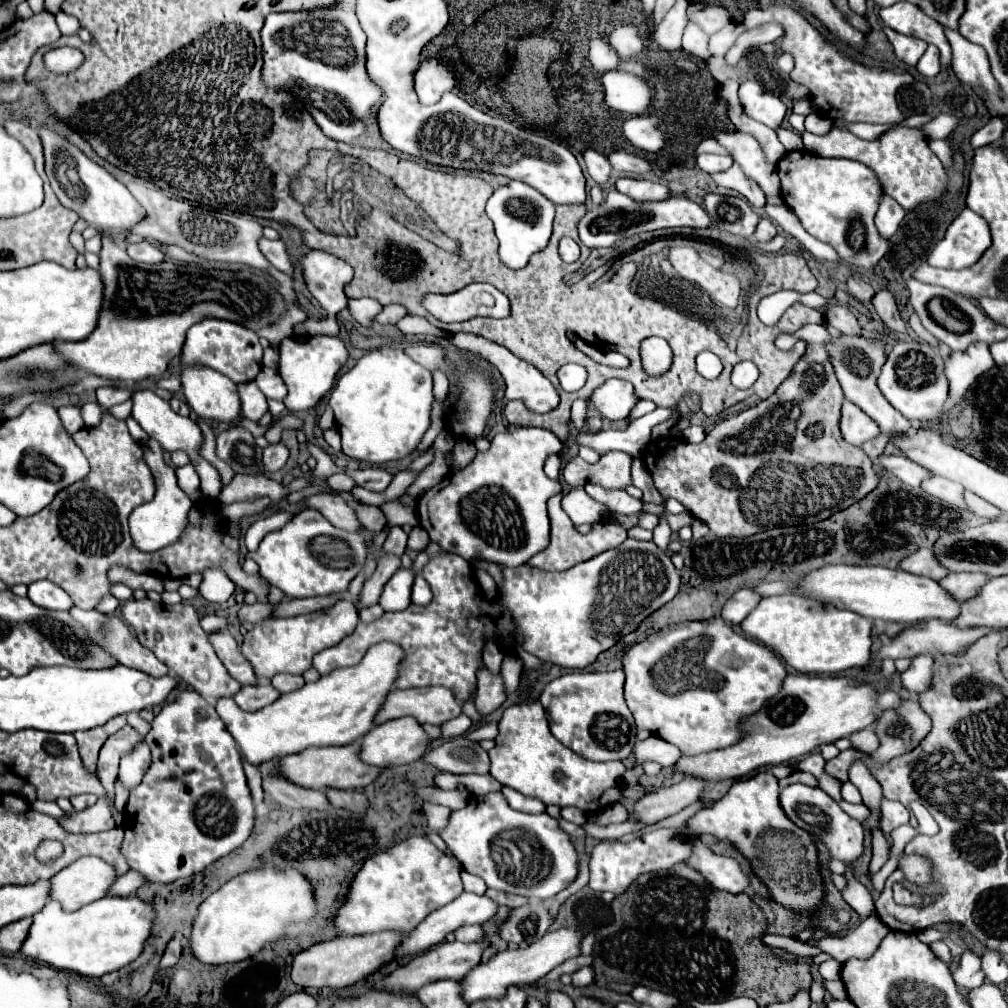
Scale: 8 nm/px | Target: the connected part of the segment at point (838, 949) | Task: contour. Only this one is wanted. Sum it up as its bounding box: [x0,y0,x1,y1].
[806,914,890,964]

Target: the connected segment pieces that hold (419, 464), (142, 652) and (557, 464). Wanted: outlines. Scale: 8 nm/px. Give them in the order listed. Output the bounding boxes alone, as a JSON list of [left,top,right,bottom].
[[408,446,435,471],[70,606,168,676],[544,454,562,480]]

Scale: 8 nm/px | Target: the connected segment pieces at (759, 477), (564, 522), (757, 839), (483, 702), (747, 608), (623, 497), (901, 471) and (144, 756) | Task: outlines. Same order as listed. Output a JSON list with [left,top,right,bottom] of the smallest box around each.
[[644,324,880,538],[526,508,626,572],[688,772,824,912],[476,666,506,716],[722,588,762,626],[584,484,642,514],[880,454,932,488],[120,740,150,790]]

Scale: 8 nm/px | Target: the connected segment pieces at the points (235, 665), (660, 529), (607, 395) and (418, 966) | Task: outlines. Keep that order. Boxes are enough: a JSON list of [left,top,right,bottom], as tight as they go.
[[208,630,258,686],[652,518,672,550],[590,378,638,421],[382,920,500,994]]

